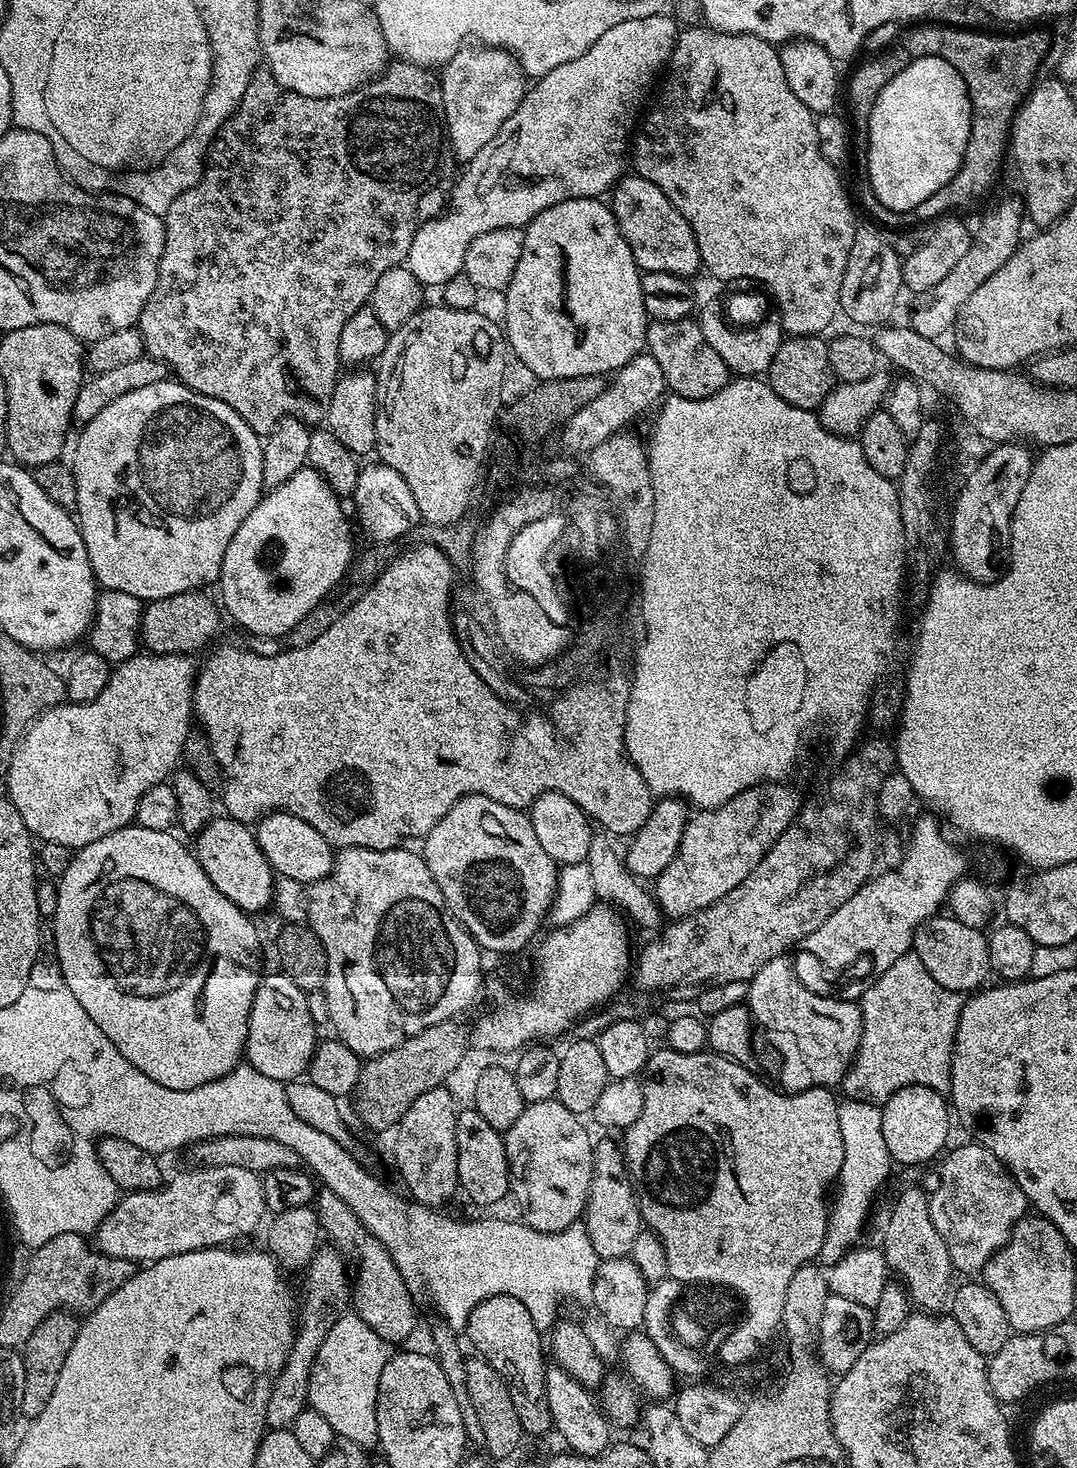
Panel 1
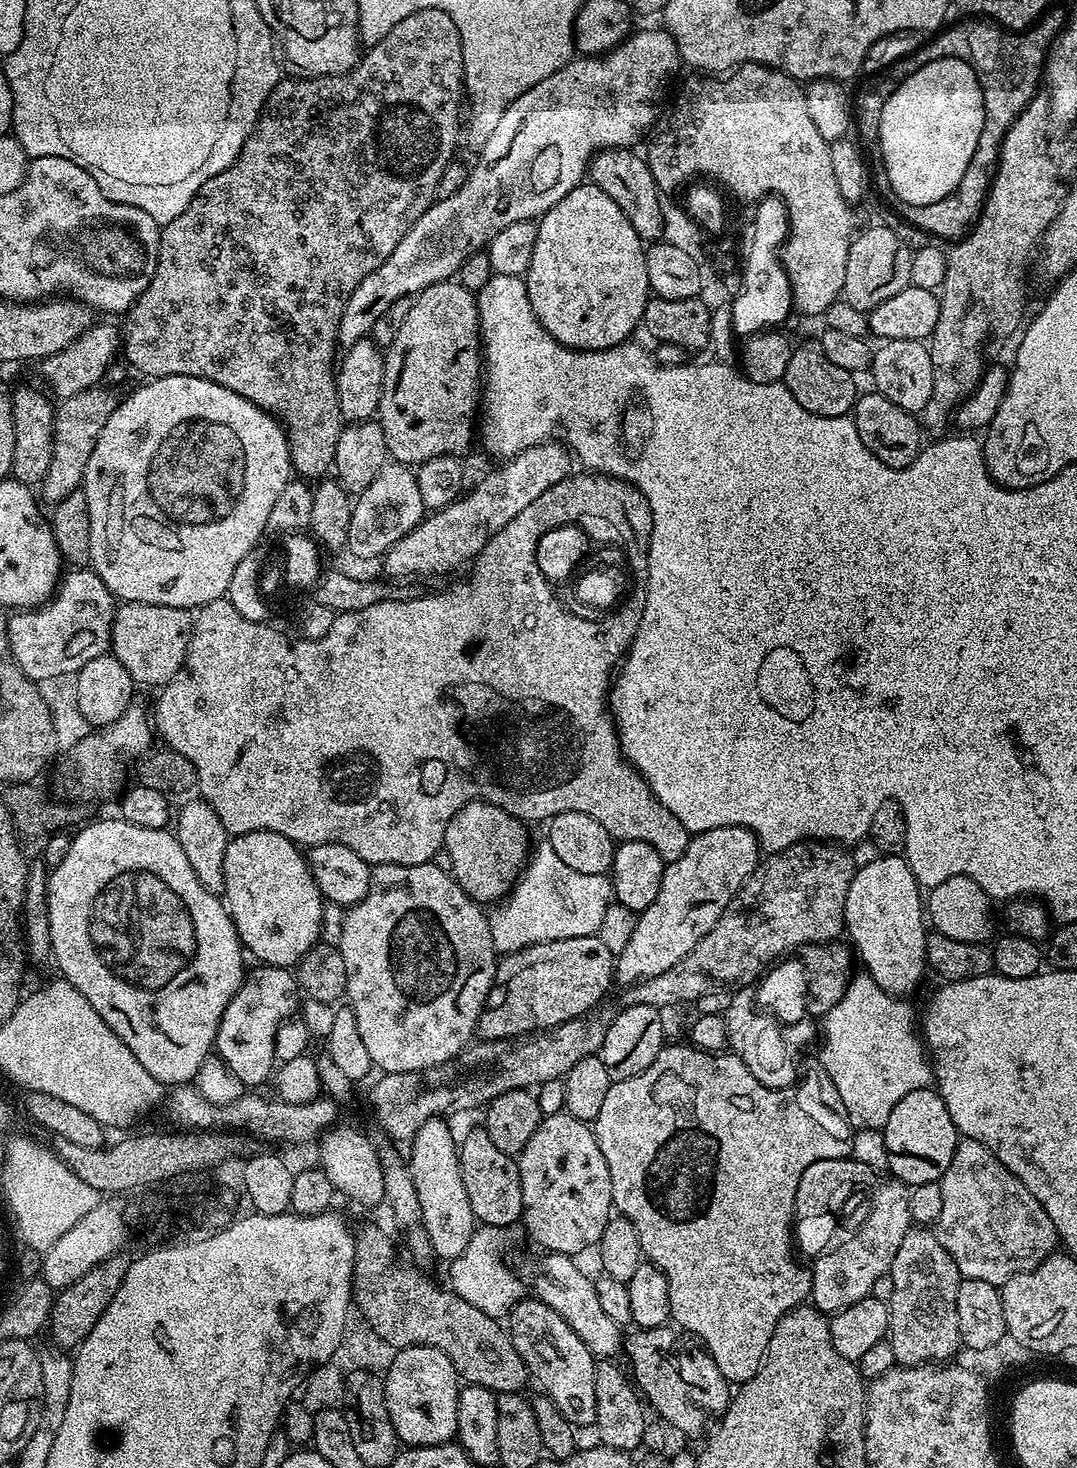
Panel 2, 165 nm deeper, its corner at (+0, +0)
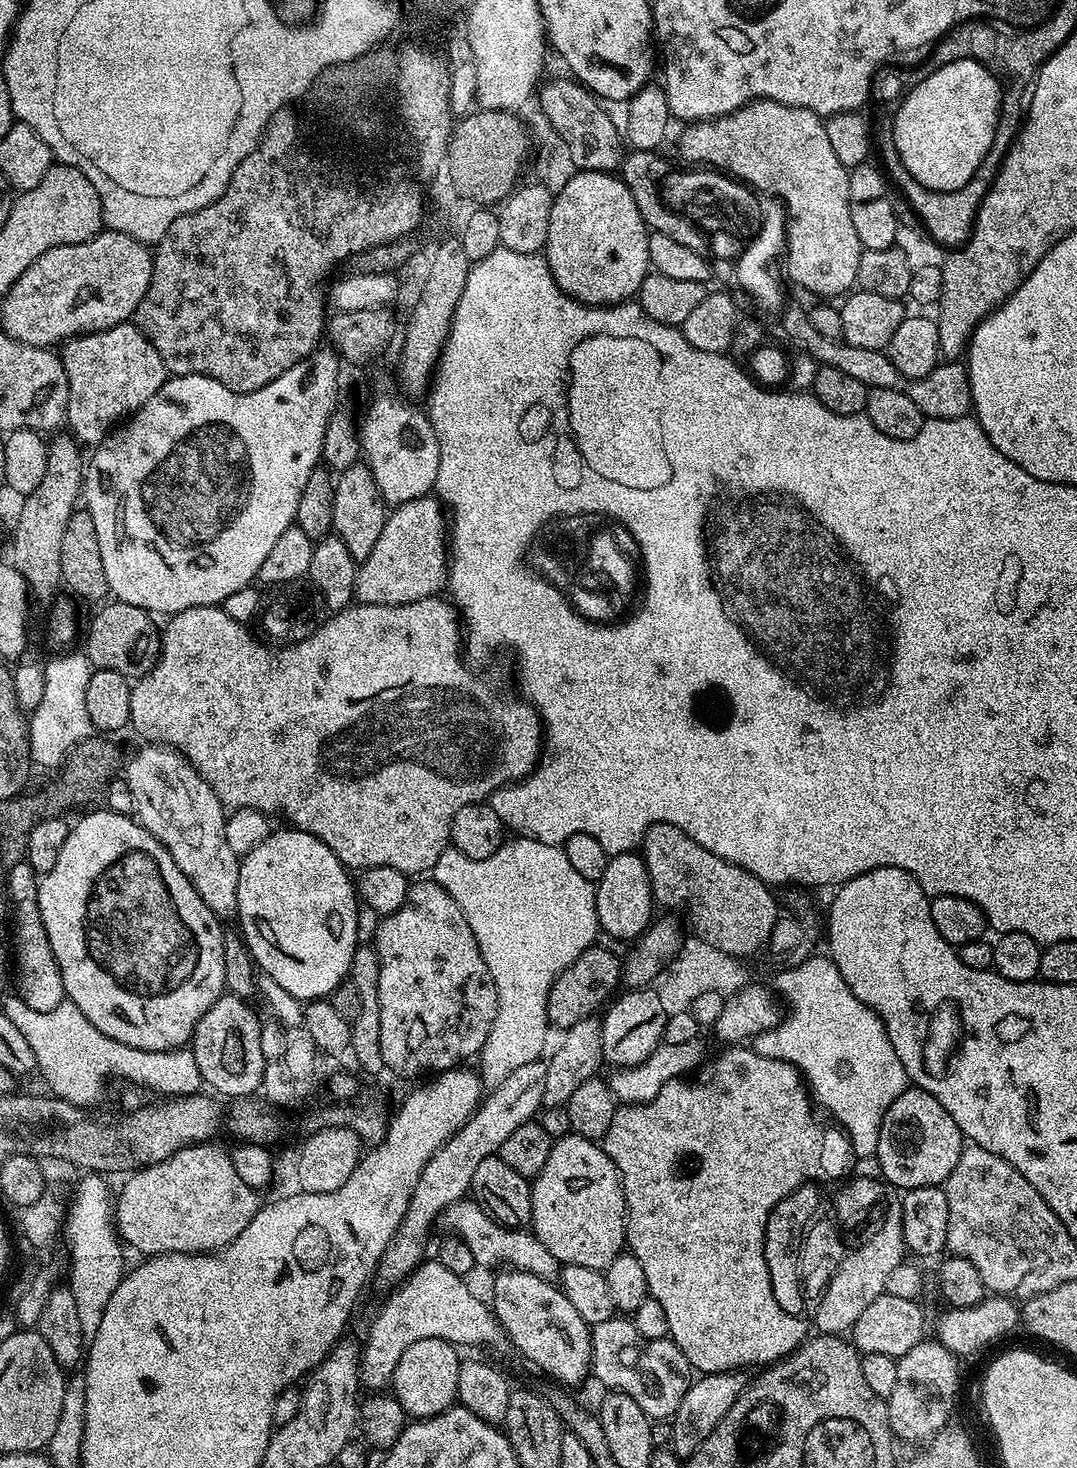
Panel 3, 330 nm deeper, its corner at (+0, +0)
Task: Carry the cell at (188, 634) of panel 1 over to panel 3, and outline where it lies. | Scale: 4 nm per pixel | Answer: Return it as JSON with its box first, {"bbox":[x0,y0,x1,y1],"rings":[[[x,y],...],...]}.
{"bbox":[83,602,161,678],"rings":[[[119,602],[105,603],[88,624],[88,641],[83,651],[93,669],[114,670],[129,678],[139,678],[149,672],[160,656],[161,629],[156,628],[153,613],[138,606]]]}

